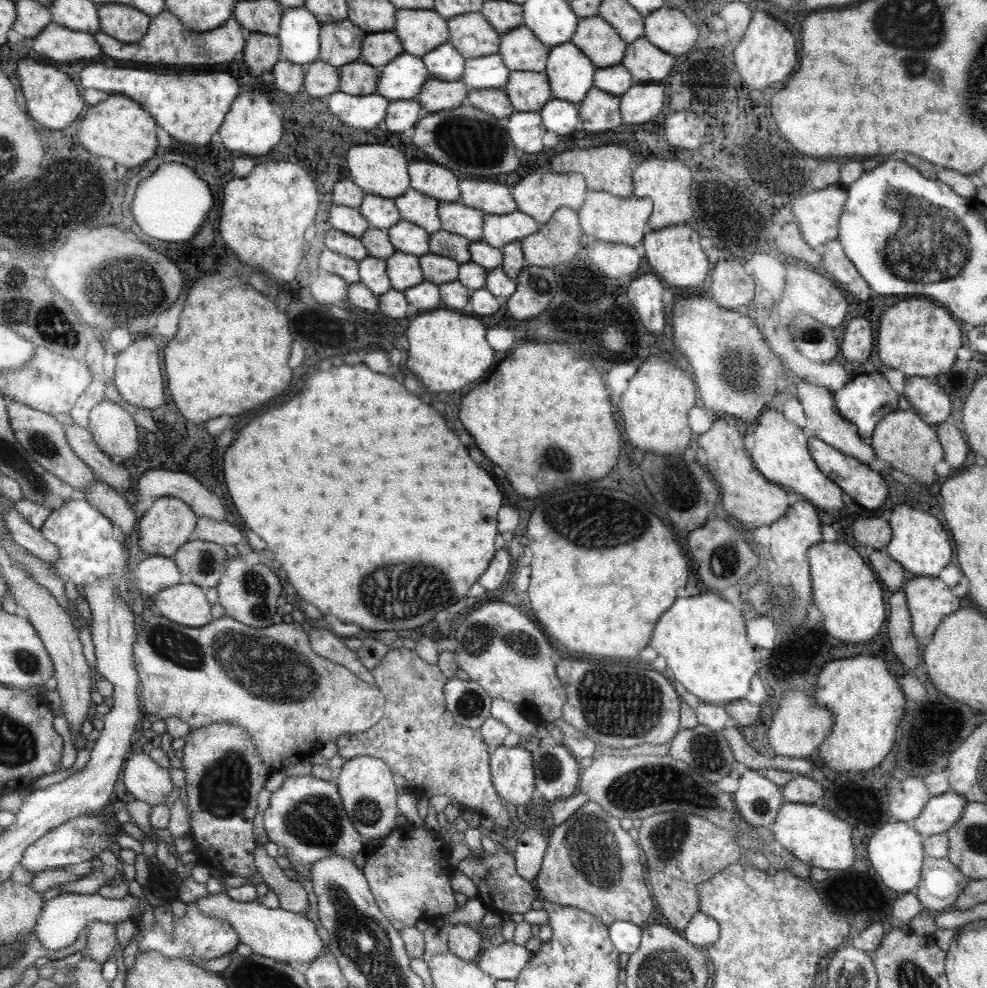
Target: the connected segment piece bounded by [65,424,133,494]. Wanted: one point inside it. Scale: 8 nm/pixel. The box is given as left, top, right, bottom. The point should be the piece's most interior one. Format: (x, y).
(83, 441)

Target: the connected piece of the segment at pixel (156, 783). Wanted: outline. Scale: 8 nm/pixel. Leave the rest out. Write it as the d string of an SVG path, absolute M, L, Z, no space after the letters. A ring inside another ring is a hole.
M141 726L133 734L131 746L129 746L129 758L124 769L124 784L135 798L151 804L169 805L165 798L171 792L177 790L169 769L162 768L161 765L153 761L148 753L148 733L146 728Z

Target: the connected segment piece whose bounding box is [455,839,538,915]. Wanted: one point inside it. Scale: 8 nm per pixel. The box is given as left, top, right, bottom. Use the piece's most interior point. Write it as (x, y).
(500, 889)

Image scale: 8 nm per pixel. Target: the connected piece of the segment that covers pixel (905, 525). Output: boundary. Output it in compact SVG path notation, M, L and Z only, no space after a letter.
M897 504L891 510L891 518L886 521L891 529L891 538L883 548L883 553L895 560L903 570L914 576L936 577L939 570L947 566L951 560L951 540L933 516L913 510L907 504Z

